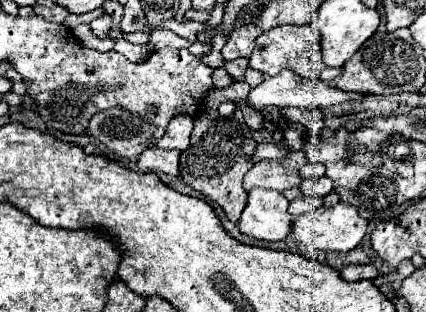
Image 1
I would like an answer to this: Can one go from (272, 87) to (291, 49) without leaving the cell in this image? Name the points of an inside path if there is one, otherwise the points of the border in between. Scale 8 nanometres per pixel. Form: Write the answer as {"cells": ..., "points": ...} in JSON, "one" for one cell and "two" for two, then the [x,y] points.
{"cells":"two","points":[[265,76],[274,76],[278,75],[280,71],[290,70],[300,75],[300,77],[305,77],[308,79],[319,79],[322,81],[331,82]]}

